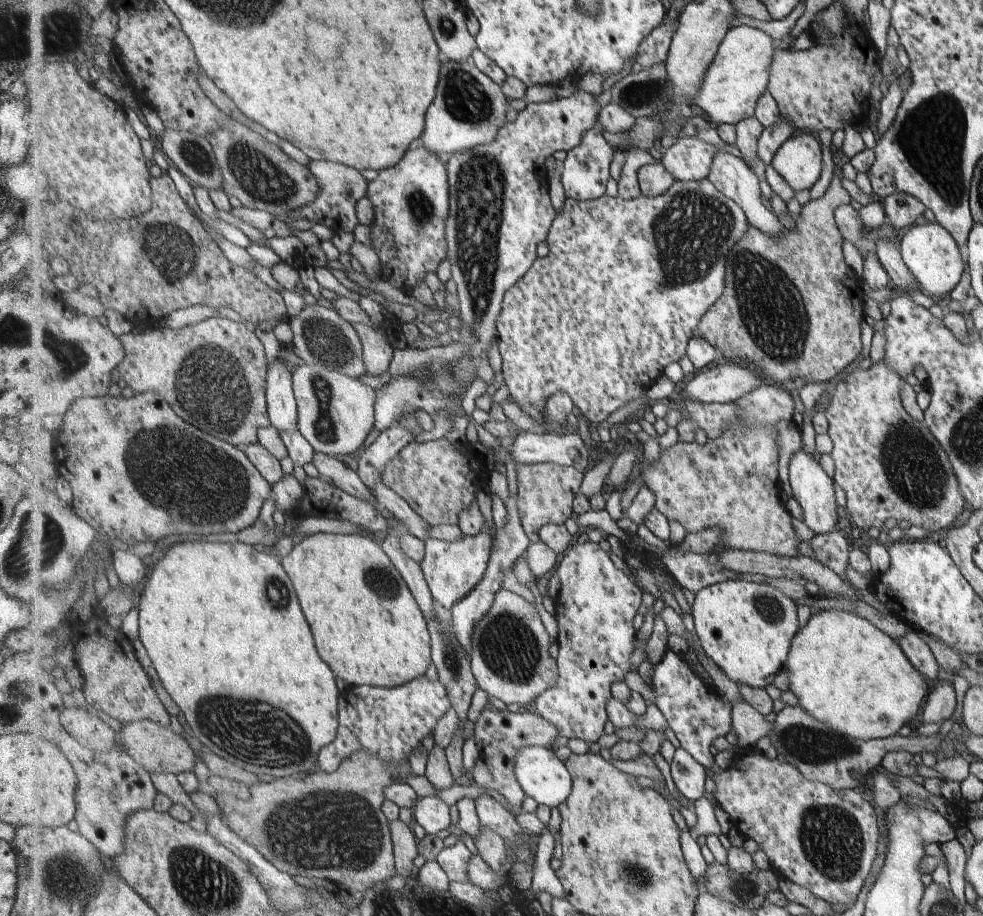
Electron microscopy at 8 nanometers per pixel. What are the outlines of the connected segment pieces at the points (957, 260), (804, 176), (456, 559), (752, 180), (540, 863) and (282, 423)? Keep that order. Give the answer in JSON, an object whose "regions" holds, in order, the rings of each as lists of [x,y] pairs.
{"regions":[[[[922,220],[910,226],[908,232],[902,236],[899,250],[904,264],[912,272],[914,280],[920,284],[920,290],[934,299],[955,291],[967,271],[958,242],[935,221]]],[[[805,131],[788,140],[773,166],[795,192],[812,190],[824,172],[824,152],[818,135]]],[[[488,522],[482,534],[478,534],[478,536],[464,535],[464,538],[457,542],[429,539],[426,544],[427,556],[421,565],[433,596],[440,604],[444,604],[448,610],[454,610],[456,604],[467,599],[483,583],[488,574],[492,558],[492,546],[494,546],[492,526]]],[[[722,151],[716,156],[716,162],[710,171],[709,179],[712,180],[716,187],[724,192],[728,197],[736,200],[744,211],[748,214],[748,218],[751,224],[754,224],[760,230],[764,232],[770,232],[772,236],[780,238],[784,236],[786,232],[786,226],[782,224],[782,220],[778,218],[778,214],[775,214],[773,210],[770,210],[766,204],[764,204],[764,194],[762,194],[762,186],[760,186],[760,178],[758,174],[754,172],[753,168],[746,163],[746,160],[730,154],[730,152]]],[[[544,831],[538,841],[537,862],[531,891],[532,894],[545,892],[554,898],[567,899],[568,894],[566,894],[566,890],[564,890],[564,886],[558,878],[557,871],[552,868],[554,850],[556,850],[554,834]]],[[[276,359],[269,368],[267,400],[272,423],[281,432],[300,430],[299,404],[294,388],[294,374],[284,360]]]]}

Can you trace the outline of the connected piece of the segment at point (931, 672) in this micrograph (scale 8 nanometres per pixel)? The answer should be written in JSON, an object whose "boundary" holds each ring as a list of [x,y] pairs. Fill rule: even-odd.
{"boundary":[[[910,628],[908,634],[898,640],[900,640],[900,648],[907,654],[916,669],[927,678],[928,682],[935,683],[940,670],[931,646],[919,636],[914,628]]]}

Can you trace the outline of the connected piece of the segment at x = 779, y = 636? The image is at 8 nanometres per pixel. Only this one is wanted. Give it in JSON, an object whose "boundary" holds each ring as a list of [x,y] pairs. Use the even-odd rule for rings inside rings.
{"boundary":[[[739,579],[714,584],[696,595],[693,617],[697,634],[708,655],[740,685],[748,684],[754,688],[764,689],[766,686],[774,685],[778,674],[785,670],[792,652],[792,644],[801,632],[798,604],[772,584]]]}

